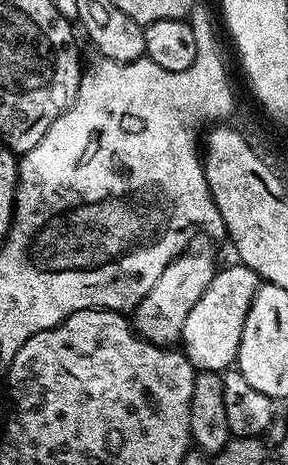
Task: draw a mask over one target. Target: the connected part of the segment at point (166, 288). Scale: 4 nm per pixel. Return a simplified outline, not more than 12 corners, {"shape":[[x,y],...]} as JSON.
{"shape":[[210,251],[161,269],[135,307],[155,346],[181,341],[186,318],[217,273]]}

